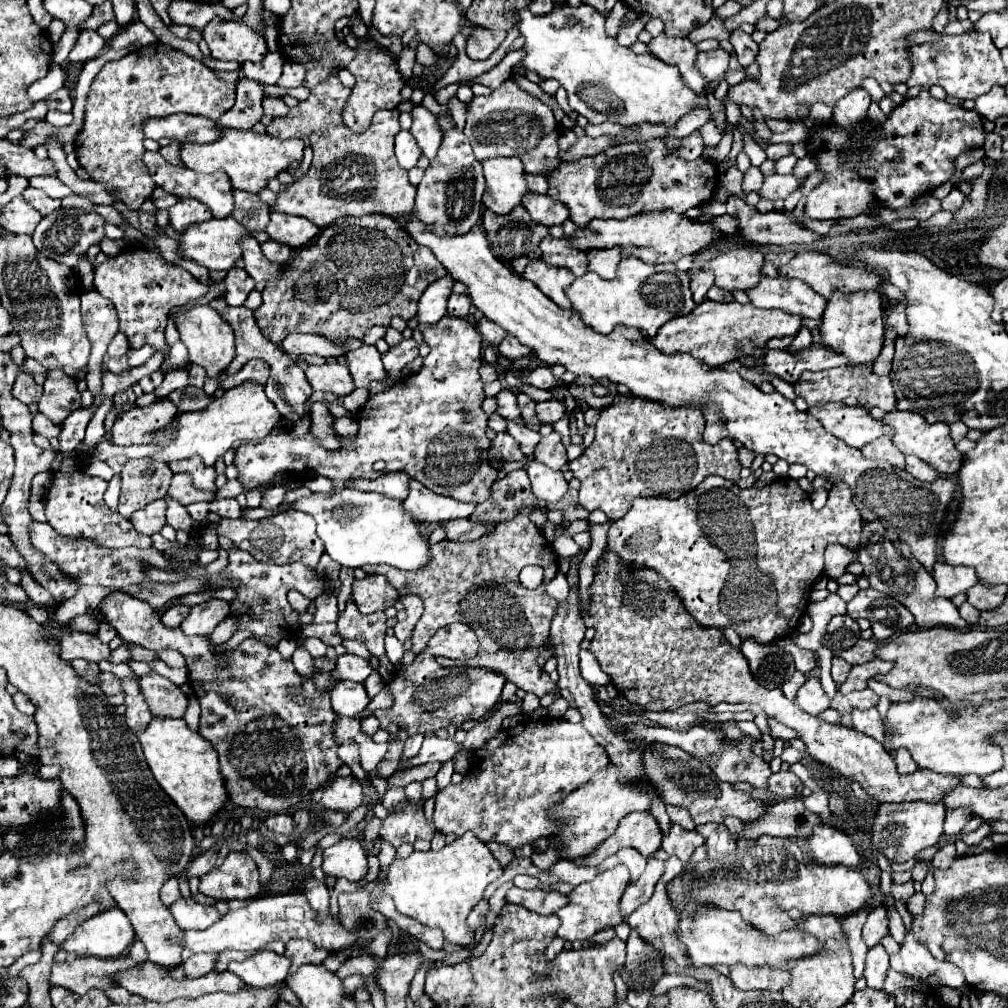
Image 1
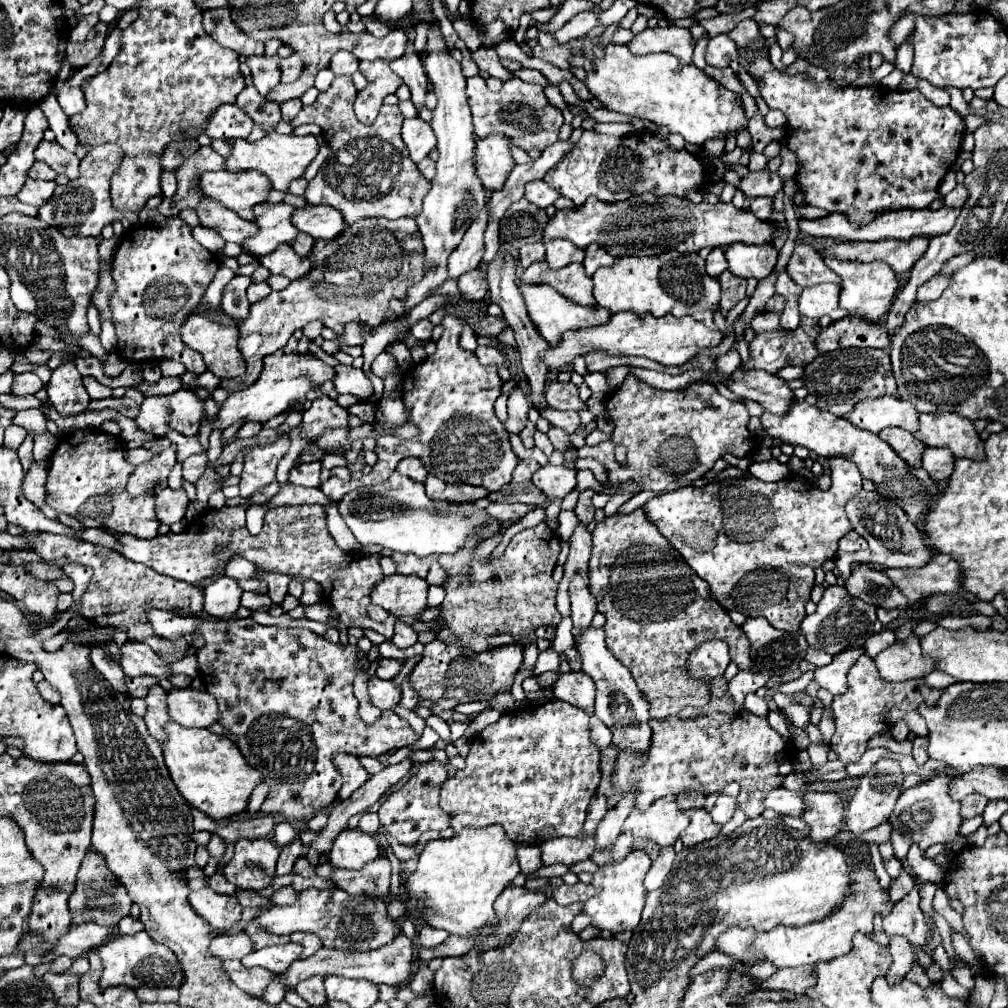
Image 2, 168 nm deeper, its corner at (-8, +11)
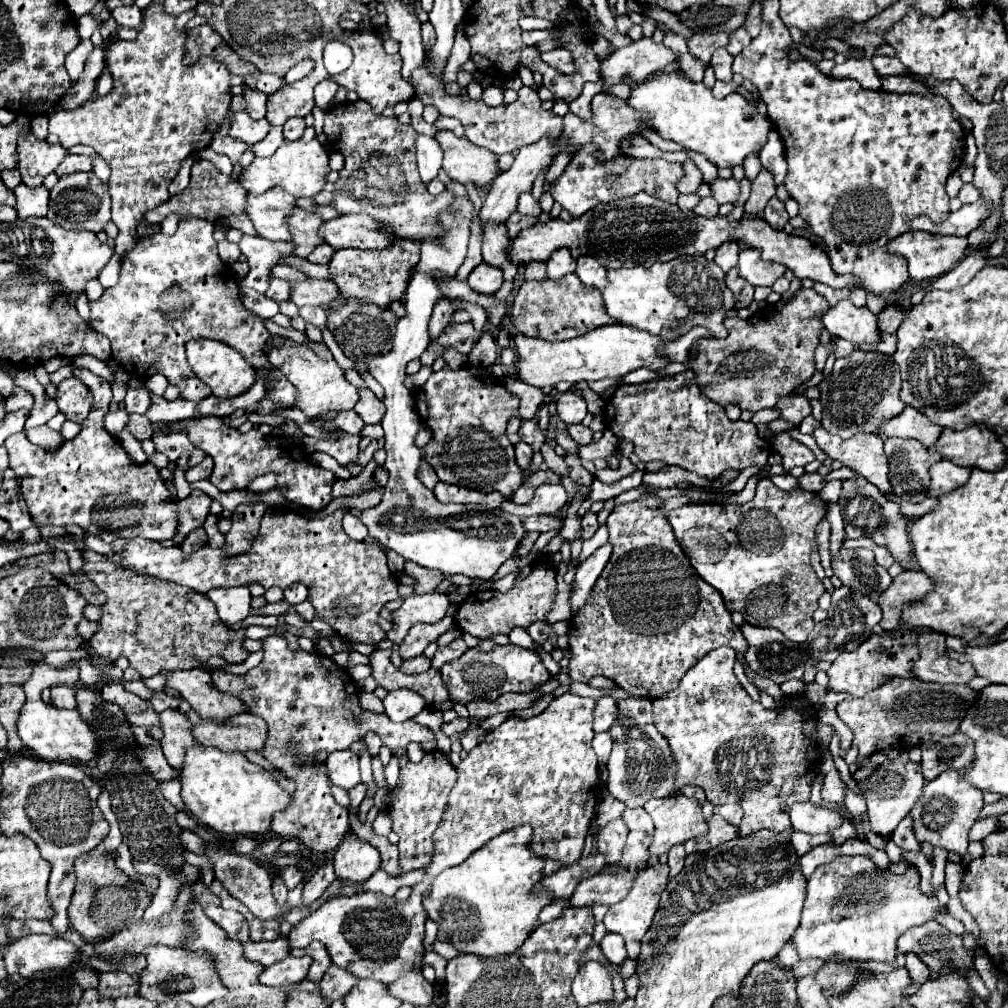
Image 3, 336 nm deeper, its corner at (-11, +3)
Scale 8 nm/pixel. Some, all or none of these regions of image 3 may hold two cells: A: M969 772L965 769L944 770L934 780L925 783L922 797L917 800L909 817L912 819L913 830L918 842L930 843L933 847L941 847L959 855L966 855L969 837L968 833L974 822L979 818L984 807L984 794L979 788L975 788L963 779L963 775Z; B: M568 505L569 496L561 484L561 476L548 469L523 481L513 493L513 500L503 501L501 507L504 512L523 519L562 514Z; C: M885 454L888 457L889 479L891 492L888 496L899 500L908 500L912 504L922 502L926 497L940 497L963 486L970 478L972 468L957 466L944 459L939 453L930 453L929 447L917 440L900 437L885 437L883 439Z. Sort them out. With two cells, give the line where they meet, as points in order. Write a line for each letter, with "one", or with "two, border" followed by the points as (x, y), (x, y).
A: one
B: two, border (560, 483), (542, 483), (535, 490), (532, 498), (525, 503), (512, 501)
C: two, border (943, 459), (936, 461), (928, 469), (930, 476), (930, 483), (928, 485), (929, 495)

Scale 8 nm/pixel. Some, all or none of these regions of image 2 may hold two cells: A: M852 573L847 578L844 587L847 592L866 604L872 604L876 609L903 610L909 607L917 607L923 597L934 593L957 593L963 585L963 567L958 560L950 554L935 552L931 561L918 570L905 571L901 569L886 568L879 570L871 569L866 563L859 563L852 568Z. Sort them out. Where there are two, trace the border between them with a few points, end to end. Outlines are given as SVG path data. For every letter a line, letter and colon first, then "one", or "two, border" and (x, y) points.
A: two, border (881, 571), (905, 596), (909, 606)

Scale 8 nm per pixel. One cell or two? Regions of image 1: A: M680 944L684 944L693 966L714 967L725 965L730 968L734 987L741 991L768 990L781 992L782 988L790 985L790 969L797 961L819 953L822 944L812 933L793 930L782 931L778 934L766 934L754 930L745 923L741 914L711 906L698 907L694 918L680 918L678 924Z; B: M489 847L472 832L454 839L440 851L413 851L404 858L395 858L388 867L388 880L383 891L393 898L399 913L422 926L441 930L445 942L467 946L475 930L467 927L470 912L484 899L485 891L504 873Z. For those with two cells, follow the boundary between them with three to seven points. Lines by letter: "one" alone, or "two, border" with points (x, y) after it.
A: two, border (730, 968), (739, 964), (747, 967), (768, 966), (789, 972)
B: one

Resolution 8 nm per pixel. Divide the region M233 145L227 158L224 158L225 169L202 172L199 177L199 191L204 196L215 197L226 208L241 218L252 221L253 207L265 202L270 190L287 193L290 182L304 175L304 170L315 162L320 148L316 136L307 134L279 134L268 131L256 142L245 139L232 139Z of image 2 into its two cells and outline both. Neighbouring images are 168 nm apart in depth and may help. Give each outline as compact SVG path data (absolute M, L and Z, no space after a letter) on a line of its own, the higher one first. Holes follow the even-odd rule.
M275 130L268 131L263 138L256 142L247 142L245 139L232 139L233 145L227 158L224 158L225 169L228 172L242 170L258 170L267 177L272 189L287 193L290 182L304 175L304 170L315 162L320 148L316 136L307 134L279 134Z
M226 169L202 172L199 191L204 196L215 197L226 208L241 218L252 221L253 207L265 202L272 190L267 177L258 170L228 172Z

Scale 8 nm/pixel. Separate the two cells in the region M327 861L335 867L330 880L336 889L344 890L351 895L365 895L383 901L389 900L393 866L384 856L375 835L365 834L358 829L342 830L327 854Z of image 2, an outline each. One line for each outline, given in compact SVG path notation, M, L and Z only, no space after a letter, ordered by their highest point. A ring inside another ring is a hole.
M358 829L342 830L327 854L327 861L335 869L362 870L367 863L377 860L383 850L375 835Z
M384 854L367 863L362 870L335 869L330 876L336 889L351 895L365 895L371 898L389 900L393 866Z

